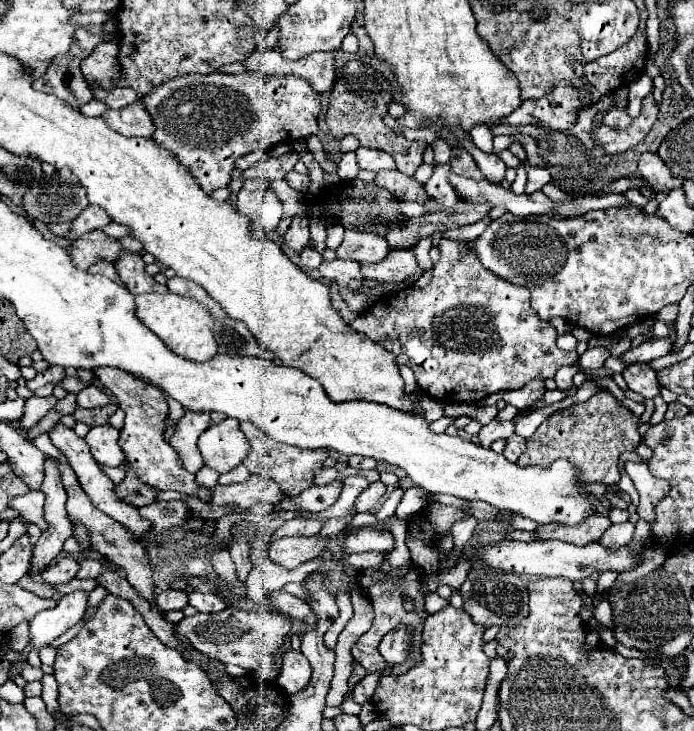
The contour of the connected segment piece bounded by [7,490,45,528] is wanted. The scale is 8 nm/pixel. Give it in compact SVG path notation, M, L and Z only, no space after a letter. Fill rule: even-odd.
M33 490L25 496L13 496L7 506L17 510L21 518L25 518L29 522L35 522L39 528L43 528L45 526L43 504L45 504L45 494L41 490Z

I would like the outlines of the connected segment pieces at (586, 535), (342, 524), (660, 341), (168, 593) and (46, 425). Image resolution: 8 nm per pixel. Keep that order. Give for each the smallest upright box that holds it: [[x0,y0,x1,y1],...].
[[537,512,611,546],[319,516,353,538],[621,338,671,364],[155,590,187,612],[27,409,62,440]]

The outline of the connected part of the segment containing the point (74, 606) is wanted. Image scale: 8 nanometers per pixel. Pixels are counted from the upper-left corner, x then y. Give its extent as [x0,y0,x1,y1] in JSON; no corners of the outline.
[29,592,87,650]

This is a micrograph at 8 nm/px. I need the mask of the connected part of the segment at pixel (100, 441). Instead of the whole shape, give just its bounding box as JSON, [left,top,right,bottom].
[85,424,125,466]

